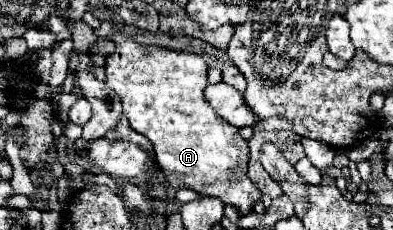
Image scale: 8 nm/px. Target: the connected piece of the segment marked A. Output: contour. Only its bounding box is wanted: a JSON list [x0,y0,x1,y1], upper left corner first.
[96,22,260,214]

